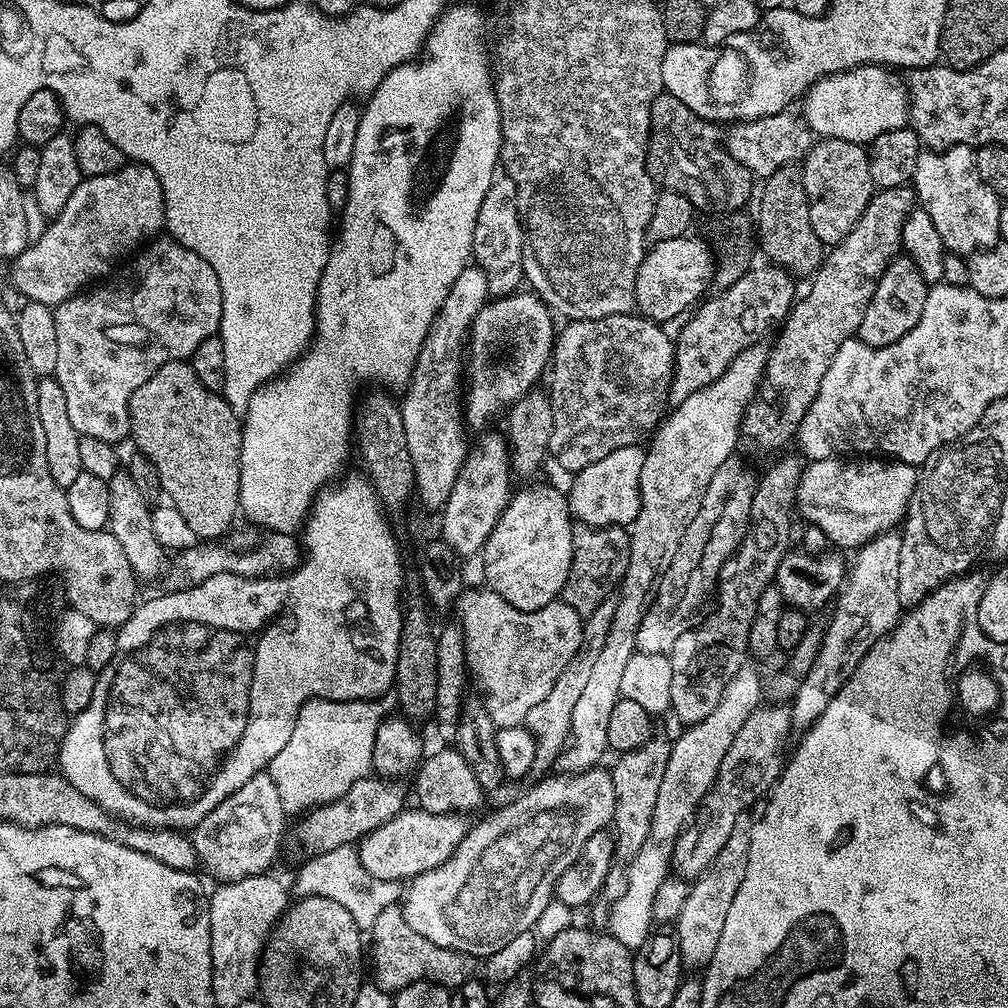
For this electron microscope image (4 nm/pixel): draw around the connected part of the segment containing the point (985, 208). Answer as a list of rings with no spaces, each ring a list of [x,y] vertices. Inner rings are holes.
[[[960,144],[947,150],[921,151],[910,184],[919,207],[930,214],[949,253],[967,258],[973,252],[992,248],[1001,241],[1002,200],[994,194],[994,190],[990,190],[990,186],[986,186],[986,182],[982,182],[982,178],[978,178],[976,154],[969,145]]]

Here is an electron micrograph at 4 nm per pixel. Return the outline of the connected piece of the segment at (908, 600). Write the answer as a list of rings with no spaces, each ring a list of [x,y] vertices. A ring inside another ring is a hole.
[[[916,485],[911,502],[908,503],[908,515],[900,528],[902,543],[898,552],[898,598],[901,607],[906,610],[920,604],[940,584],[965,575],[976,558],[983,553],[987,543],[987,540],[980,536],[980,540],[976,540],[976,544],[968,544],[968,548],[944,548],[944,544],[936,544],[936,540],[932,540],[932,532],[928,532],[924,508],[932,508],[932,504],[928,504],[928,496],[924,496],[924,492],[920,492]]]

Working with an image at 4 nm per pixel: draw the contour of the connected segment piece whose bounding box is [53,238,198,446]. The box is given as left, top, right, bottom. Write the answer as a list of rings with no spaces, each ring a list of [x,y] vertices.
[[[156,238],[147,246],[149,248],[129,266],[124,280],[72,296],[53,311],[58,338],[58,364],[54,379],[66,393],[70,423],[81,437],[100,439],[113,446],[119,445],[119,440],[129,439],[132,423],[128,403],[134,390],[138,390],[138,386],[142,386],[142,382],[146,382],[146,378],[150,378],[150,374],[159,370],[167,360],[187,361],[194,350],[198,350],[198,346],[188,340],[186,318],[190,304],[178,304],[178,298],[174,296],[174,240]]]

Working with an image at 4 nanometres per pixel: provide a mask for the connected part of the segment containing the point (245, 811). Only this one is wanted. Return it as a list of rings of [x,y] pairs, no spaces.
[[[266,770],[254,774],[250,782],[238,786],[230,798],[218,802],[202,822],[191,829],[190,839],[196,851],[199,867],[205,868],[216,882],[229,884],[242,878],[262,876],[269,871],[286,836],[286,813],[274,786],[274,779]]]

